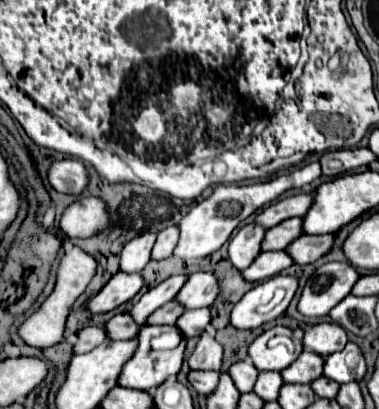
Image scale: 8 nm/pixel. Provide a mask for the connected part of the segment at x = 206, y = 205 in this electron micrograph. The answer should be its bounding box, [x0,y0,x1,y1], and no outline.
[174,162,322,258]

